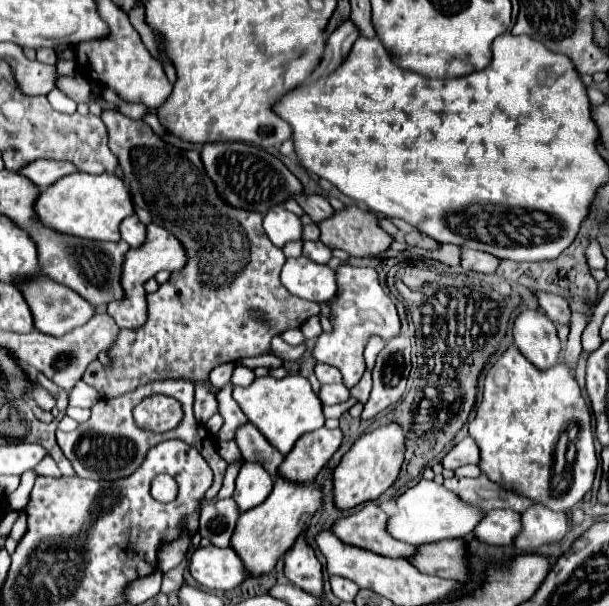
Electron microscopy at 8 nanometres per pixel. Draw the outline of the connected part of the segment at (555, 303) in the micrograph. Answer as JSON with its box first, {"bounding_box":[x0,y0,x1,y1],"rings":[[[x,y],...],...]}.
{"bounding_box":[535,291,571,327],"rings":[[[539,291],[535,293],[537,295],[537,301],[543,309],[543,313],[553,319],[553,321],[561,321],[563,325],[569,327],[569,321],[571,321],[571,309],[569,309],[569,303],[559,297],[559,295],[553,295],[553,293],[545,293],[545,291]]]}

